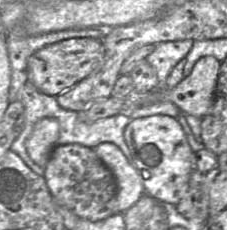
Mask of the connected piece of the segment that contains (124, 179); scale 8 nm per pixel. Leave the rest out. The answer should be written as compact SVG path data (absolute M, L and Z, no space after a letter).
M104 142L93 150L115 177L118 187L117 213L123 214L146 193L143 179L115 144Z

